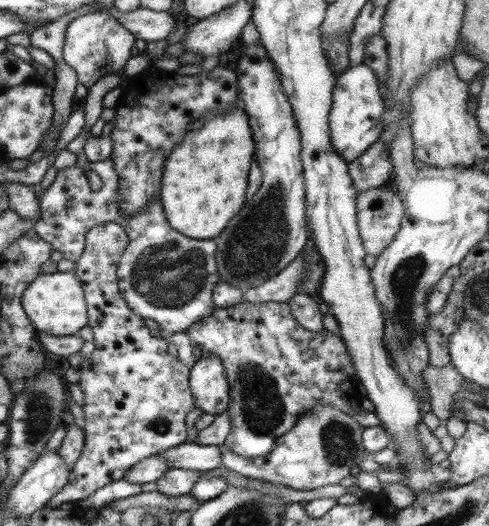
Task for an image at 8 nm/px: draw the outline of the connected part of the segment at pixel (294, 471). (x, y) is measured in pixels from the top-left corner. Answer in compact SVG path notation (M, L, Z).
M325 403L324 405L315 405L305 414L301 414L291 430L275 439L275 446L266 456L245 459L233 451L229 451L223 443L217 445L217 448L221 452L221 467L225 467L233 473L291 489L309 490L339 483L341 478L358 471L361 460L367 455L367 451L362 446L362 430L362 427L351 416Z

